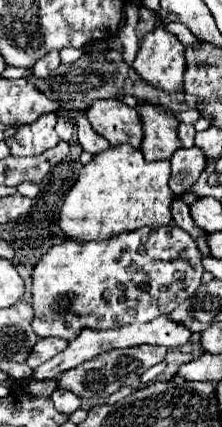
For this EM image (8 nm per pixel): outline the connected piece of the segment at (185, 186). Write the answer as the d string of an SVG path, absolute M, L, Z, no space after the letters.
M178 149L172 157L172 175L170 189L174 195L184 195L206 169L206 155L202 149Z

